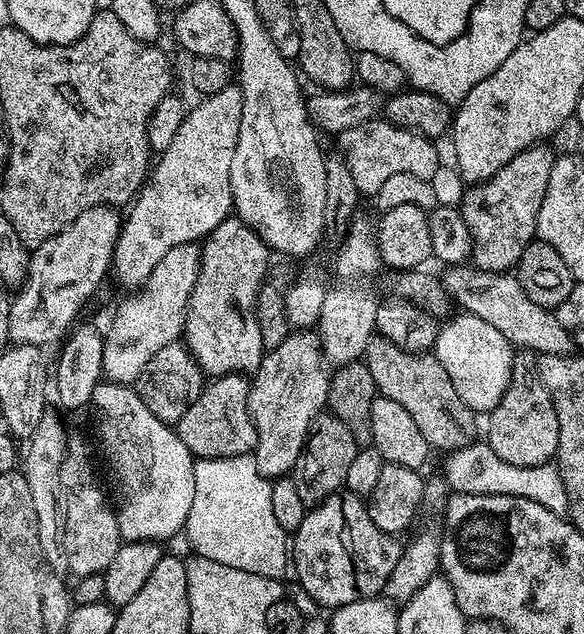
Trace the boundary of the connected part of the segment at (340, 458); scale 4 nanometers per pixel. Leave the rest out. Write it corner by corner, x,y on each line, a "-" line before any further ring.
322,411
313,420
305,440
305,450
301,452
301,458
297,460
291,474
306,507
320,505
344,486
347,470
351,467
358,448
357,440
351,435
347,423
343,423
343,419
339,419
334,413

